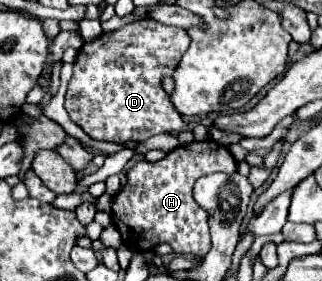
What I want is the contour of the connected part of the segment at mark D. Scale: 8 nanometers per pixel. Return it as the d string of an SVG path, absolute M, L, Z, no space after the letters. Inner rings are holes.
M153 19L101 33L79 49L77 61L73 63L73 77L65 95L69 117L91 139L111 143L141 143L159 133L181 131L187 123L173 109L161 87L161 77L173 75L190 42L185 29L155 23Z

